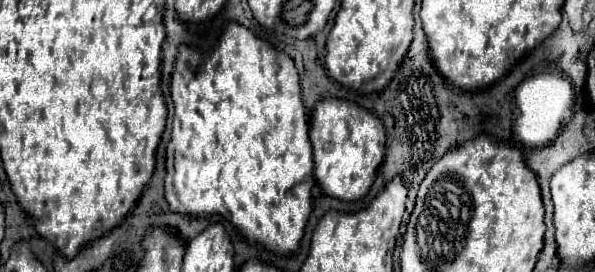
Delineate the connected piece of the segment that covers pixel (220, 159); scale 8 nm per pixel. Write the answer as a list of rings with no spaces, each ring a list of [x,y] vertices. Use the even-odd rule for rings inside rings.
[[[228,23],[224,33],[220,35],[220,41],[216,45],[214,53],[202,55],[194,47],[180,47],[178,51],[178,61],[172,73],[172,99],[174,99],[174,129],[172,129],[172,139],[168,143],[168,157],[172,159],[174,165],[174,175],[166,175],[166,201],[170,205],[170,211],[180,213],[180,215],[196,215],[196,217],[206,217],[206,215],[222,215],[226,217],[242,235],[246,237],[248,243],[260,243],[274,255],[292,255],[300,249],[300,241],[304,237],[304,229],[312,211],[312,187],[314,187],[314,159],[312,159],[312,143],[308,135],[308,115],[302,103],[300,95],[300,83],[298,83],[298,71],[294,67],[294,61],[284,53],[276,51],[270,47],[266,41],[258,39],[250,29],[238,25],[238,23]]]

